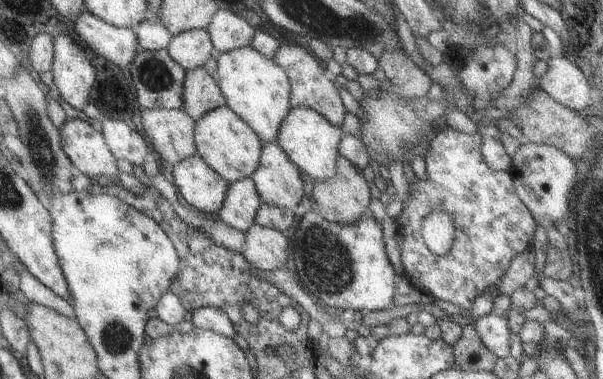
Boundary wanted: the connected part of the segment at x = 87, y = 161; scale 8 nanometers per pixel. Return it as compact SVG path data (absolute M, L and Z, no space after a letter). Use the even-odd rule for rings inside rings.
M67 119L59 128L62 146L71 163L80 173L94 181L103 175L118 180L116 157L107 147L103 134L81 119Z

